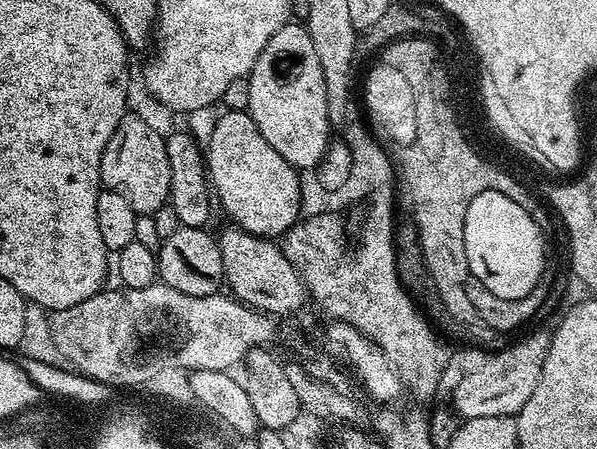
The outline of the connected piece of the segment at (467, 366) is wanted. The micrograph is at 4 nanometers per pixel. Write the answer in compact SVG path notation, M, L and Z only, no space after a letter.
M540 331L500 351L490 352L478 345L455 350L446 362L441 388L450 391L450 397L454 401L453 410L463 420L505 415L516 417L522 412L524 405L528 405L528 399L532 397L532 392L540 381L544 357L549 348L549 334Z

